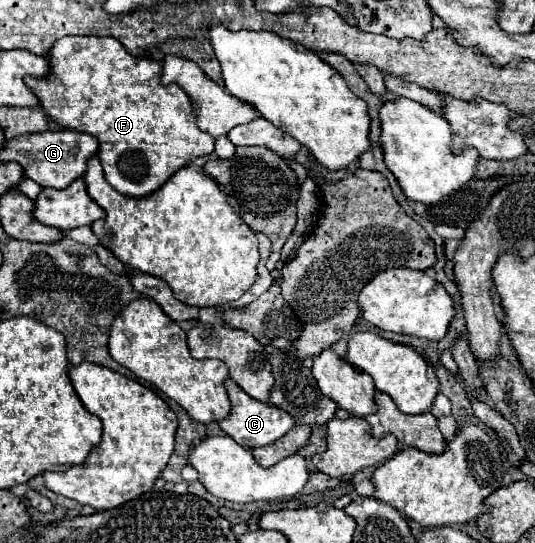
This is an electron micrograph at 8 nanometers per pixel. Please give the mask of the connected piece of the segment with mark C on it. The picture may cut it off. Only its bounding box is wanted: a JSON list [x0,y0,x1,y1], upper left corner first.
[219,379,295,449]

